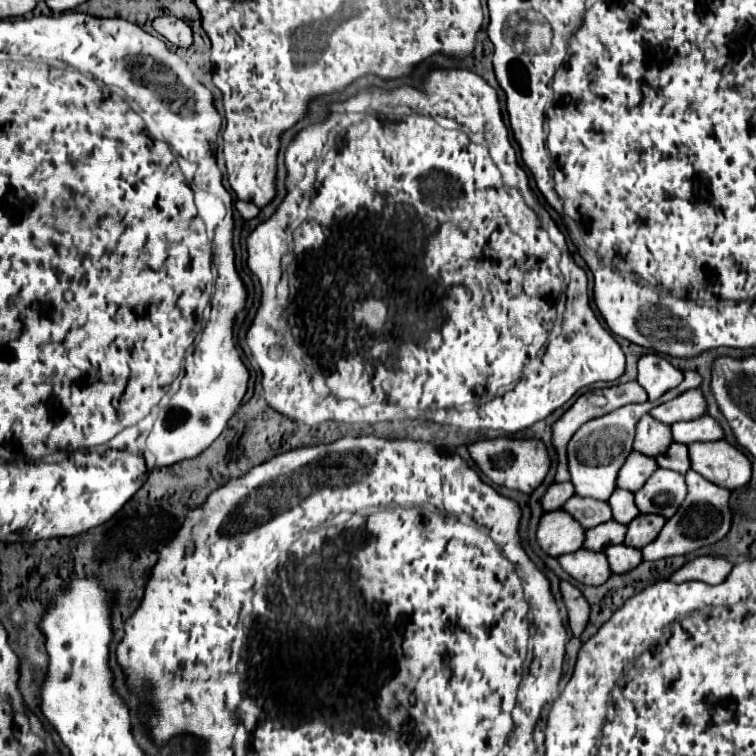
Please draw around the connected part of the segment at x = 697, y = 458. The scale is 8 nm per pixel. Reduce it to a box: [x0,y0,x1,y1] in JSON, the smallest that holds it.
[688,440,752,490]

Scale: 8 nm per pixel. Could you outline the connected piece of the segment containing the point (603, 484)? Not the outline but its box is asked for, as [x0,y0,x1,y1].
[568,372,702,500]

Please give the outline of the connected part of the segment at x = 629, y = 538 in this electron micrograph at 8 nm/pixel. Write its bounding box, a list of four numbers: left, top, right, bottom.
[624,514,666,548]

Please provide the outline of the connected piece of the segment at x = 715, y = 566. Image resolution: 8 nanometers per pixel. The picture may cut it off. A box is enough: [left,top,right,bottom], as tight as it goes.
[670,556,732,584]

